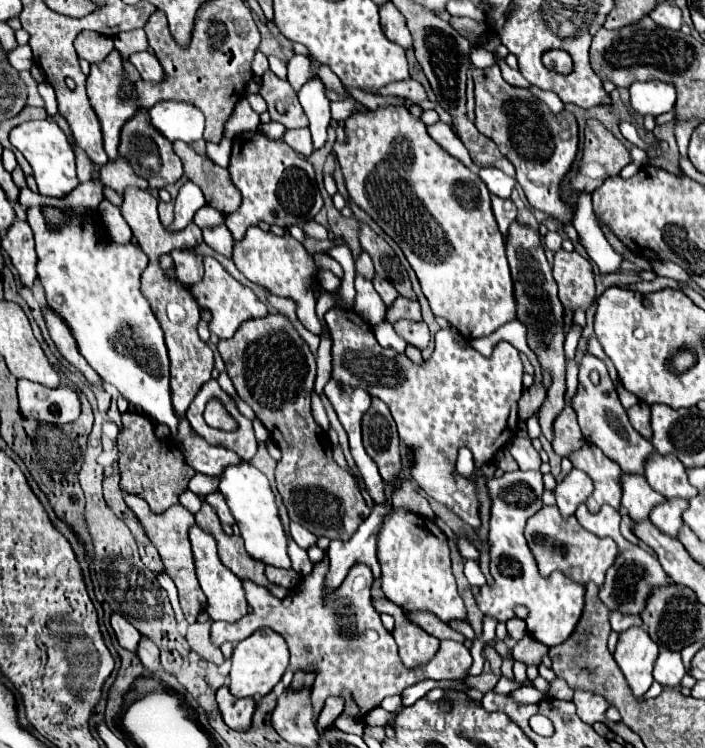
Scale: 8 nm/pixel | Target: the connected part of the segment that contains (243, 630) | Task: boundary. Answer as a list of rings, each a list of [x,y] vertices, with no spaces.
[[[325,552],[324,556],[321,564],[315,564],[313,572],[301,580],[301,588],[291,590],[291,594],[283,600],[273,598],[263,586],[251,586],[251,582],[243,582],[243,588],[247,590],[249,614],[235,624],[213,622],[211,640],[217,646],[223,642],[237,644],[263,626],[281,634],[291,650],[293,670],[305,670],[307,666],[317,668],[317,678],[311,688],[315,718],[319,716],[327,696],[341,696],[345,700],[345,716],[363,718],[371,708],[377,708],[385,696],[401,694],[407,686],[417,684],[419,680],[449,680],[449,676],[467,676],[467,668],[473,662],[471,654],[463,644],[453,640],[443,640],[441,650],[423,666],[405,668],[403,662],[399,662],[397,644],[383,628],[379,612],[373,608],[373,576],[367,564],[355,564],[349,570],[343,586],[323,602],[323,578],[329,569],[328,553]]]

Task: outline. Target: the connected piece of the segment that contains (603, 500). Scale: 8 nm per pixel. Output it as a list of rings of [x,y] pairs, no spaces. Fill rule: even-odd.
[[[585,442],[583,448],[577,452],[571,452],[567,456],[573,464],[573,468],[583,470],[593,480],[593,494],[587,498],[589,510],[595,512],[599,506],[609,504],[615,510],[621,506],[621,470],[615,462],[607,460],[595,446]]]

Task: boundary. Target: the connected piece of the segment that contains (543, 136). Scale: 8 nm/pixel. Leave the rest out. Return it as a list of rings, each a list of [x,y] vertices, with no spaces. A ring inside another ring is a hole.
[[[473,68],[475,82],[475,114],[477,130],[491,138],[501,154],[515,166],[517,182],[521,184],[529,204],[563,224],[569,224],[569,206],[559,198],[561,178],[569,172],[577,154],[577,120],[571,112],[561,110],[553,114],[545,102],[525,88],[507,84],[501,76],[501,68]]]

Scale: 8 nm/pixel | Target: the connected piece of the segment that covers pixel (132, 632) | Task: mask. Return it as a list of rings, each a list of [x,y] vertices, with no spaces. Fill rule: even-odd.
[[[111,614],[111,626],[113,626],[113,630],[115,630],[117,642],[119,642],[125,650],[135,652],[135,646],[139,644],[139,638],[141,638],[141,634],[137,632],[137,628],[131,626],[121,614]]]

